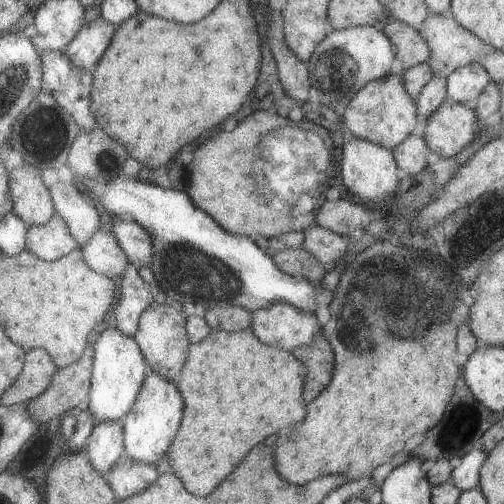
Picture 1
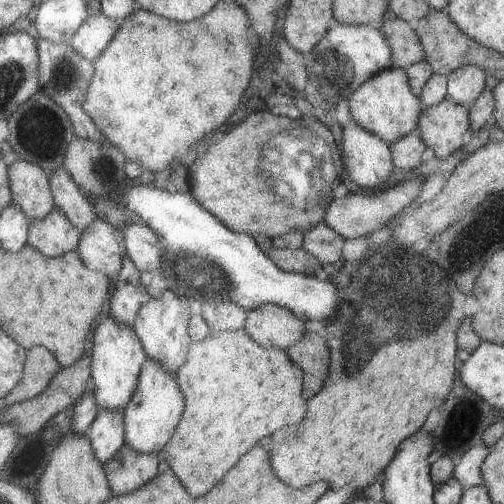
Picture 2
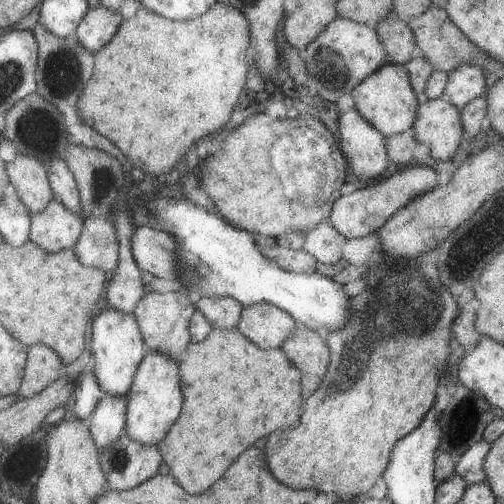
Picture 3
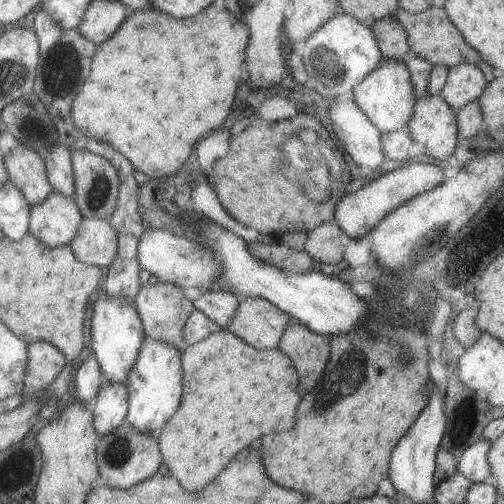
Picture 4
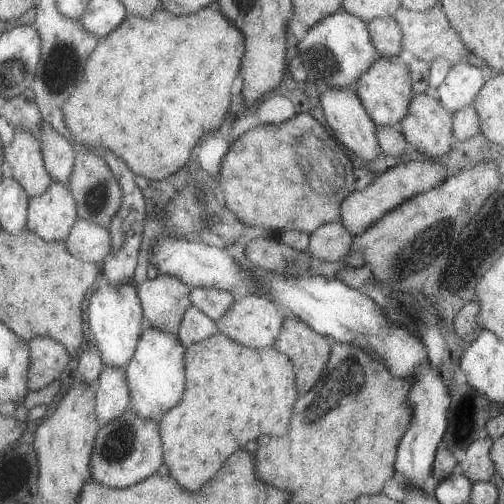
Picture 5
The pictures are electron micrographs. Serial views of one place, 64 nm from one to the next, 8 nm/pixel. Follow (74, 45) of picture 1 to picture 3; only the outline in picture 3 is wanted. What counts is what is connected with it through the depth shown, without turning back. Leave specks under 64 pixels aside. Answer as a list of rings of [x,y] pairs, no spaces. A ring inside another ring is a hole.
[[[95,6],[85,12],[73,34],[81,46],[85,46],[89,52],[97,52],[113,38],[121,22],[123,20],[119,12],[109,12],[103,6]]]

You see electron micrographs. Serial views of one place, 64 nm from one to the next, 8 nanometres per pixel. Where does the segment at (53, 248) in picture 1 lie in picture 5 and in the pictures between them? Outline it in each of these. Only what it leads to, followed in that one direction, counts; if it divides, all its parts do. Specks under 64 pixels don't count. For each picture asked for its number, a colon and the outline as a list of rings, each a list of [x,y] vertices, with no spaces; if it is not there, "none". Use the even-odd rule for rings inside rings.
2: [[[53,208],[43,220],[33,220],[27,232],[27,244],[47,258],[73,252],[79,244],[81,232],[65,218],[59,208]]]
3: [[[53,198],[43,212],[31,214],[29,240],[45,252],[53,254],[65,248],[73,248],[73,244],[79,240],[81,228],[83,218]]]
4: [[[51,190],[41,204],[29,208],[29,234],[49,248],[61,248],[73,240],[81,220],[77,204]]]
5: [[[51,182],[41,196],[29,200],[25,230],[47,242],[63,242],[75,222],[75,200],[65,184]]]

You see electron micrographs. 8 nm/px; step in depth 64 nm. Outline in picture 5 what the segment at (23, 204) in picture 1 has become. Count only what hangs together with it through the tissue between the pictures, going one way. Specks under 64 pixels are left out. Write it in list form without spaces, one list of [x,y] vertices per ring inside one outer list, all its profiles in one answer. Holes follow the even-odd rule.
[[[15,130],[7,146],[3,146],[3,178],[15,180],[27,192],[29,200],[41,196],[53,182],[45,170],[41,144],[29,130]]]

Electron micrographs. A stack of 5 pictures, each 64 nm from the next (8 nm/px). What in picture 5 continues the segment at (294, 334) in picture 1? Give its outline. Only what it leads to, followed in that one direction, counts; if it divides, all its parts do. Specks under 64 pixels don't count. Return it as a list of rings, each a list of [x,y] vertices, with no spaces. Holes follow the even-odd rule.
[[[243,296],[229,306],[229,312],[215,320],[217,334],[243,346],[271,348],[285,318],[277,314],[273,300],[265,296]]]

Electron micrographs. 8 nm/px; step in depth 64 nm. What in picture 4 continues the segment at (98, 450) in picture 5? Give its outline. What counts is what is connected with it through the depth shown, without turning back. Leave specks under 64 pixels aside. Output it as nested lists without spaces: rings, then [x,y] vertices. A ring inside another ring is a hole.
[[[123,420],[115,432],[109,432],[97,438],[95,464],[97,464],[101,486],[113,488],[113,490],[127,490],[157,474],[157,468],[163,464],[163,456],[159,452],[159,442],[151,432],[139,434],[135,428],[131,428],[127,420]]]

